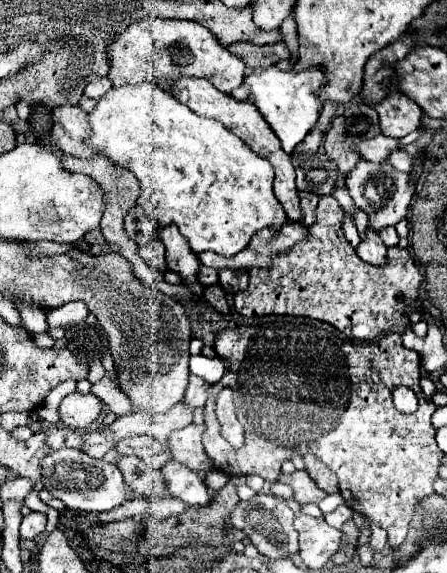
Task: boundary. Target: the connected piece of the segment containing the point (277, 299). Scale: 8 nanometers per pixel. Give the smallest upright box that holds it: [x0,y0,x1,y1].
[233,195,423,341]

